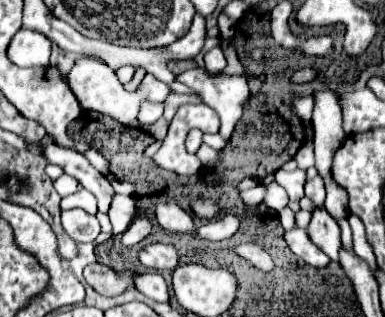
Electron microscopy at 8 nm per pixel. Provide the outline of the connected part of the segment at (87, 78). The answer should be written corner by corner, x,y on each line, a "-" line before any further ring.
84,56
80,58
74,68
68,72
68,80
70,86
76,94
76,98
82,102
82,106
86,110
94,110
100,114
108,114
112,118
116,118
120,124
127,126
128,122
138,118
138,110
140,110
140,102
148,100
151,102
164,102
172,92
172,88
160,80
156,80
154,76
146,74
135,92
126,92
124,86
120,84
120,80
116,78
116,72
106,66
102,60
92,58
92,56

